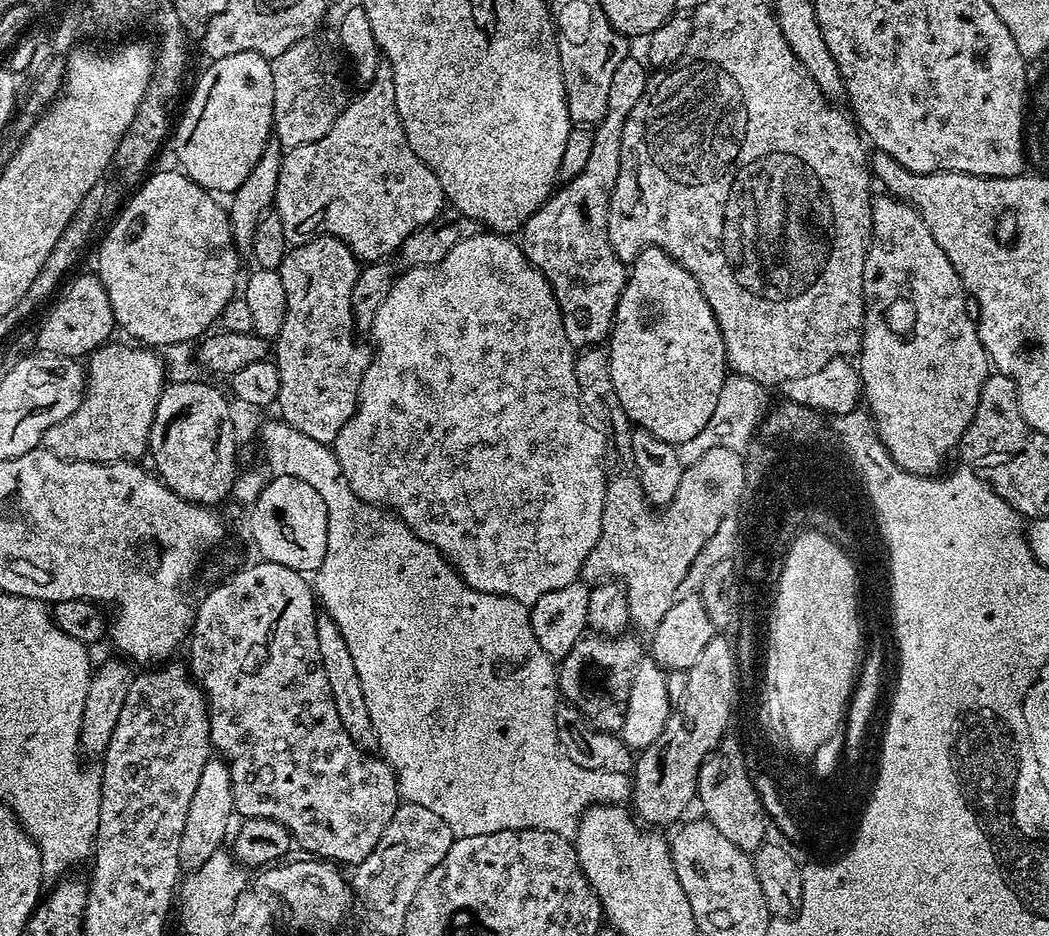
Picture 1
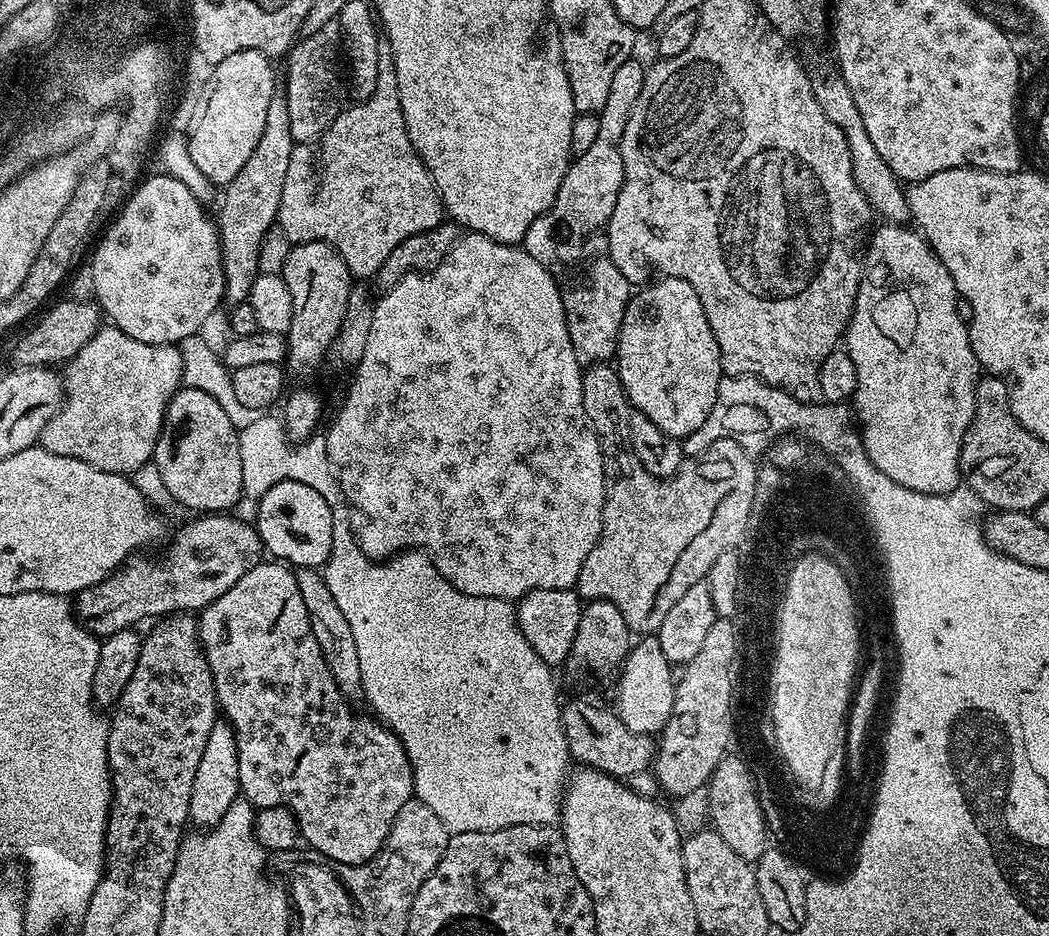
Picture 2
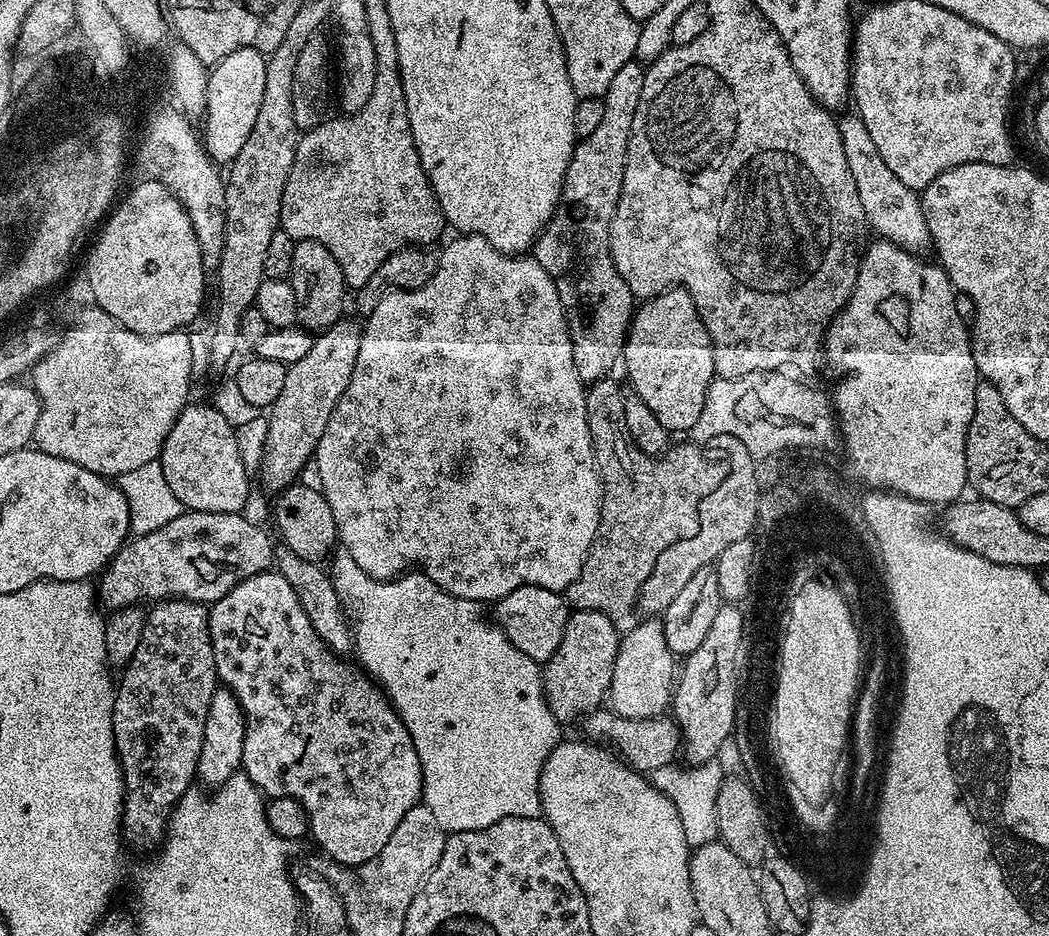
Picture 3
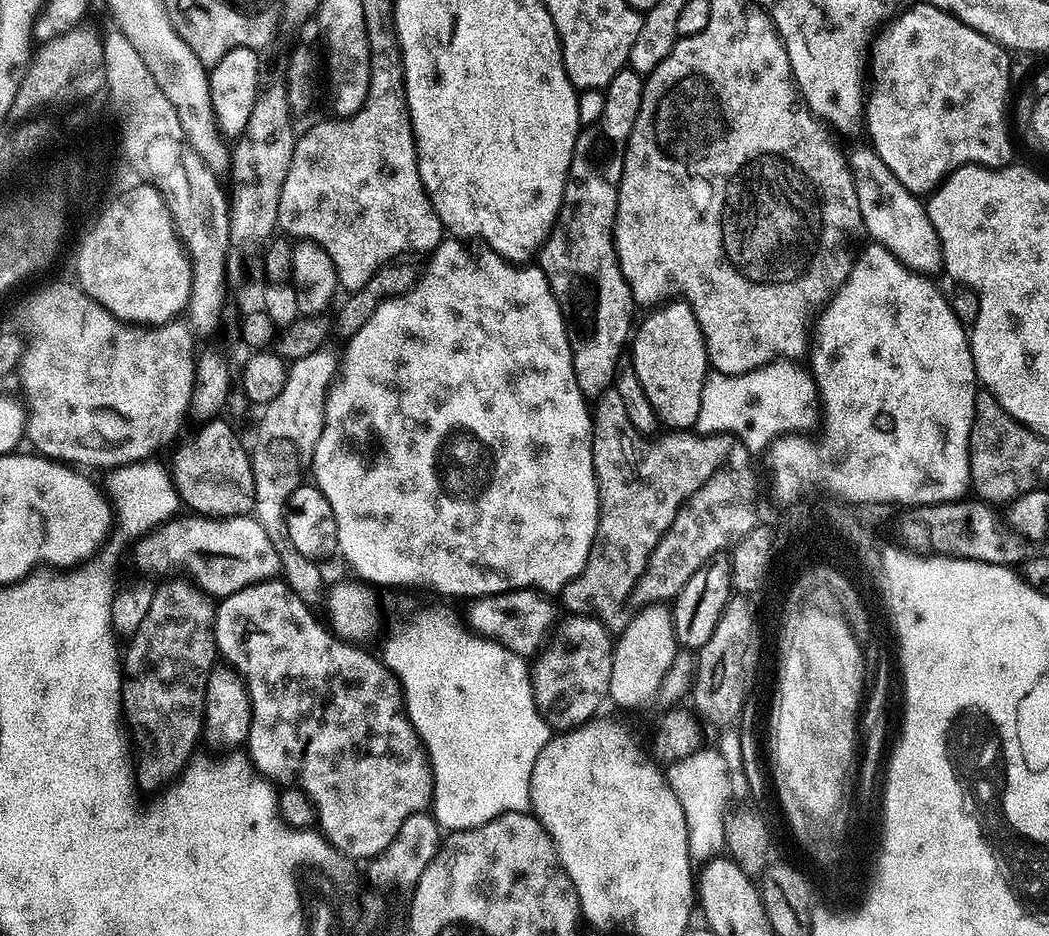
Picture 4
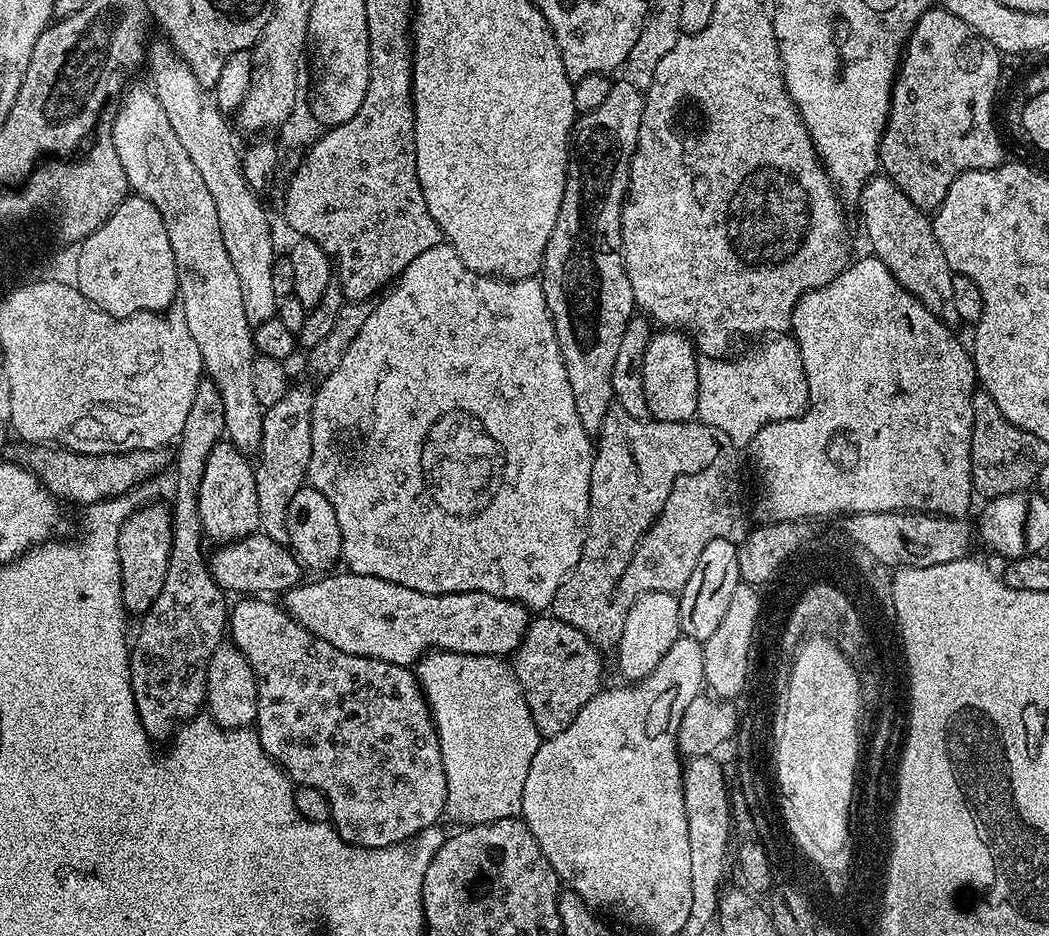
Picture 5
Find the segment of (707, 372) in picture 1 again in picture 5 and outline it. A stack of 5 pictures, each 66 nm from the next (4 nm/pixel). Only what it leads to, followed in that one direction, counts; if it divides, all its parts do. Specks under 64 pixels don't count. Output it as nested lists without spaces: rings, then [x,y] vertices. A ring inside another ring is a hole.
[[[660,330],[646,346],[640,367],[642,386],[646,394],[648,415],[662,422],[688,422],[696,416],[698,406],[698,366],[700,360],[695,344],[679,330]]]

